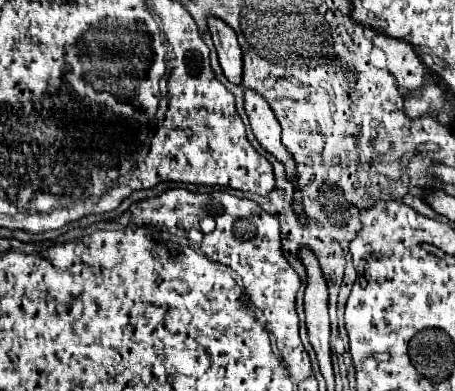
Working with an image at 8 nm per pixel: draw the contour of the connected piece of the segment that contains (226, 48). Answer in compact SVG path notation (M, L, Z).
M208 16L208 30L212 34L212 40L220 58L220 66L228 82L240 84L242 82L242 52L236 40L236 32L224 20L216 16Z

